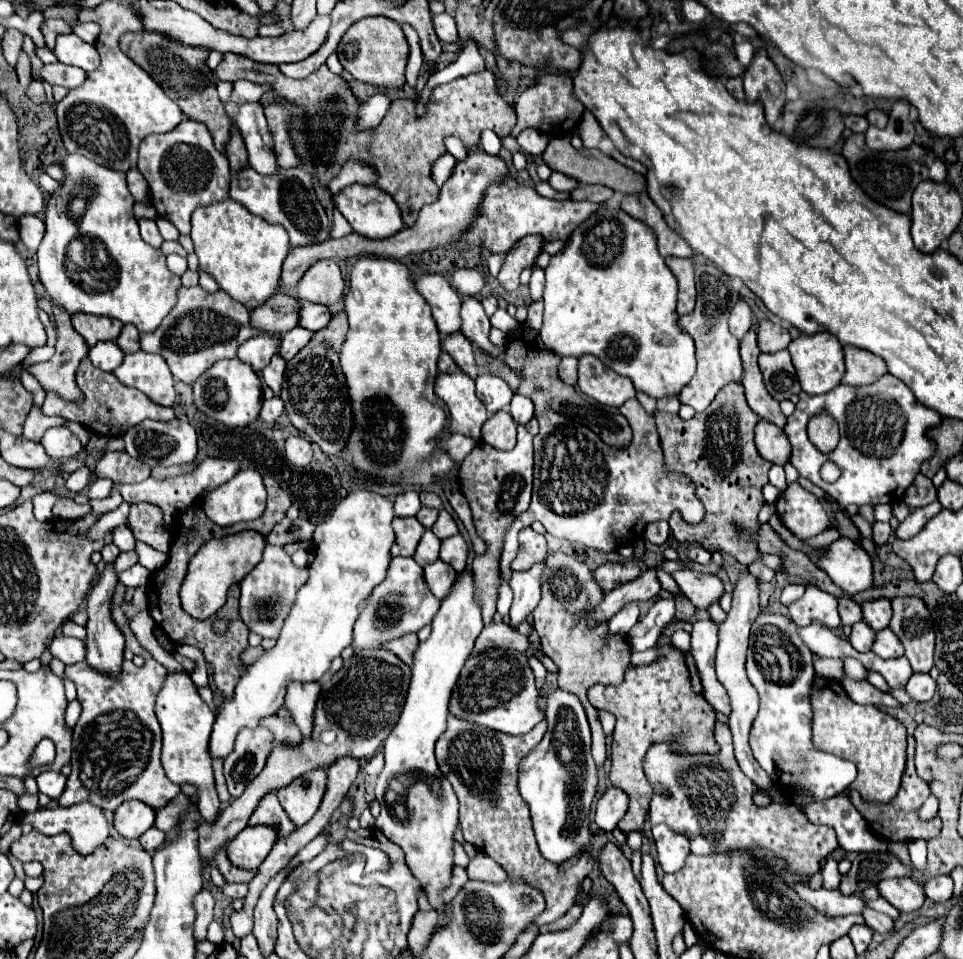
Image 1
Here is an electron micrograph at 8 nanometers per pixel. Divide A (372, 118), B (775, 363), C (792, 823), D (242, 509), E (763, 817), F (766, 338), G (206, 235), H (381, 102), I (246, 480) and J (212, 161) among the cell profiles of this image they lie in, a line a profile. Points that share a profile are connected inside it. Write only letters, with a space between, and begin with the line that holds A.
A H
B
C E
D I
F
G
J

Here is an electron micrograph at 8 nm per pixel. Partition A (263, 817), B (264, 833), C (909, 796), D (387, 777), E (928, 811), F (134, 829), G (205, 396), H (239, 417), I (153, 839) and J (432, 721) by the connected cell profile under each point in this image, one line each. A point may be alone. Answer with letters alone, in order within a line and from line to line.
A
B
C
D J
E
F
G H
I

